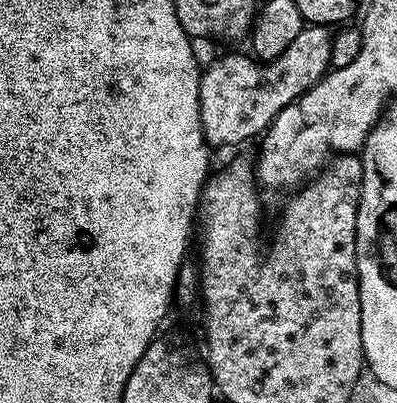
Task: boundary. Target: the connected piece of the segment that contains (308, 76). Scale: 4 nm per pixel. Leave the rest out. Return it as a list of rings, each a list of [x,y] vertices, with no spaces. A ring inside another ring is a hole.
[[[305,25],[290,41],[290,49],[274,60],[257,62],[247,54],[224,55],[205,66],[200,77],[200,120],[209,148],[232,147],[263,136],[281,109],[328,74],[332,36],[329,28]]]

